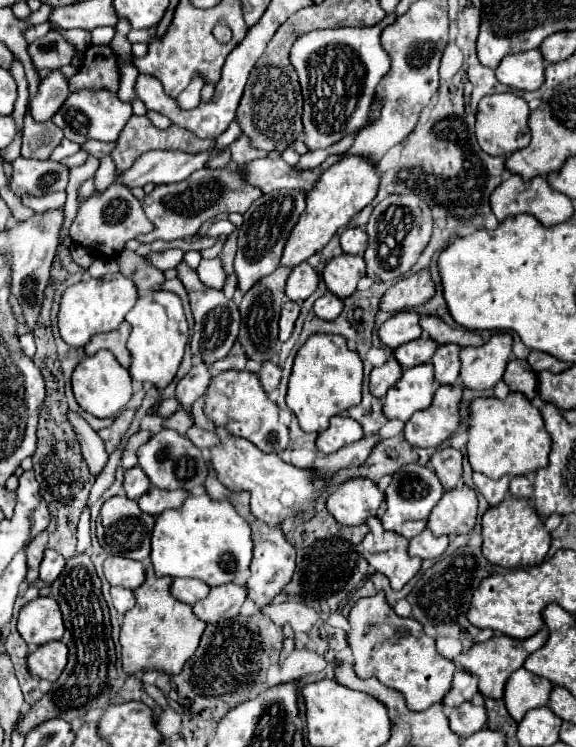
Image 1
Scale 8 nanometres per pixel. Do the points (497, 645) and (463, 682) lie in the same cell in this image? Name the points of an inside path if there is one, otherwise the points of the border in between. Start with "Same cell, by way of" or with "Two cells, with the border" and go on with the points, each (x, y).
Two cells, with the border (459, 667), (466, 669), (468, 672), (471, 672), (472, 674), (475, 674), (478, 677), (479, 692)

